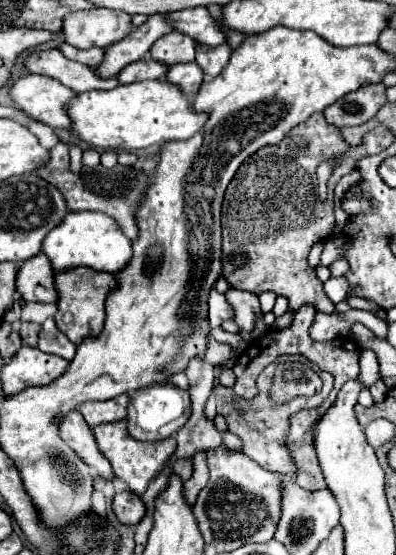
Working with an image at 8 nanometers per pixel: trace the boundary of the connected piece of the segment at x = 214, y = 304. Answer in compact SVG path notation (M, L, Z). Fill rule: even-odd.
M213 289L213 293L209 293L209 301L207 303L209 303L209 325L211 327L219 327L225 319L235 317L235 313L233 313L231 305L225 301L223 293Z

